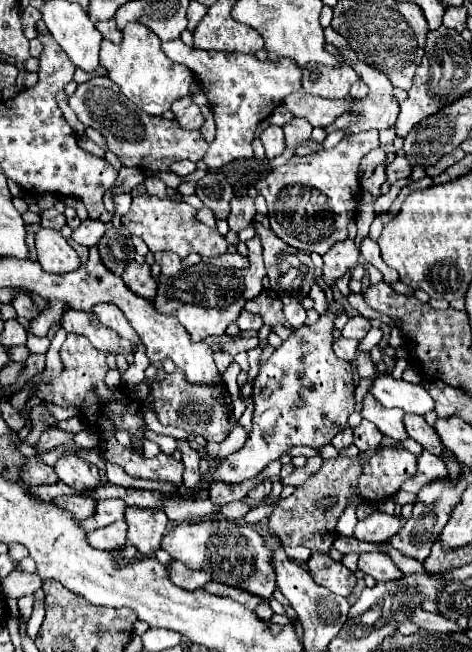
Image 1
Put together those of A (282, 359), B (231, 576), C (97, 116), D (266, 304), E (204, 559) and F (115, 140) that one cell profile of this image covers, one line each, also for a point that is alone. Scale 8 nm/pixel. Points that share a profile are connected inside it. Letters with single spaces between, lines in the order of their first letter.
A
B E
C F
D

